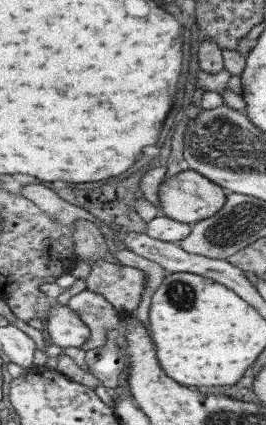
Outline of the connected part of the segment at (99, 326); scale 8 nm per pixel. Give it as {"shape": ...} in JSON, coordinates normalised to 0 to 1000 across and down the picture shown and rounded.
{"shape":[[[301,685],[271,694],[248,722],[271,729],[335,769],[331,798],[297,816],[323,826],[380,814],[402,779],[444,774],[451,739],[368,689]]]}

